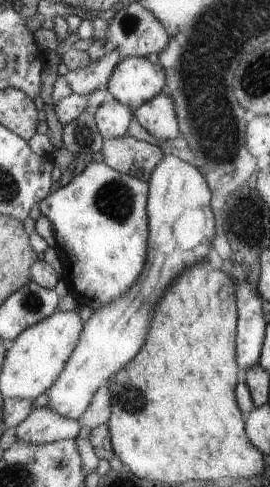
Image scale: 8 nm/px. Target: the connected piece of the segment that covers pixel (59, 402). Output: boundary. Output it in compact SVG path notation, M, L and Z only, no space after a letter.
M172 155L164 159L154 168L148 181L146 211L148 214L148 247L144 269L138 279L130 286L129 292L122 294L107 304L93 311L91 317L83 324L83 328L64 369L60 372L53 387L48 390L48 405L56 413L64 417L80 419L90 405L94 394L106 384L111 376L122 369L142 349L153 320L153 311L159 298L163 296L169 285L191 265L207 260L208 251L213 245L217 229L215 215L211 208L211 189L204 179L203 173L194 164L189 164Z

